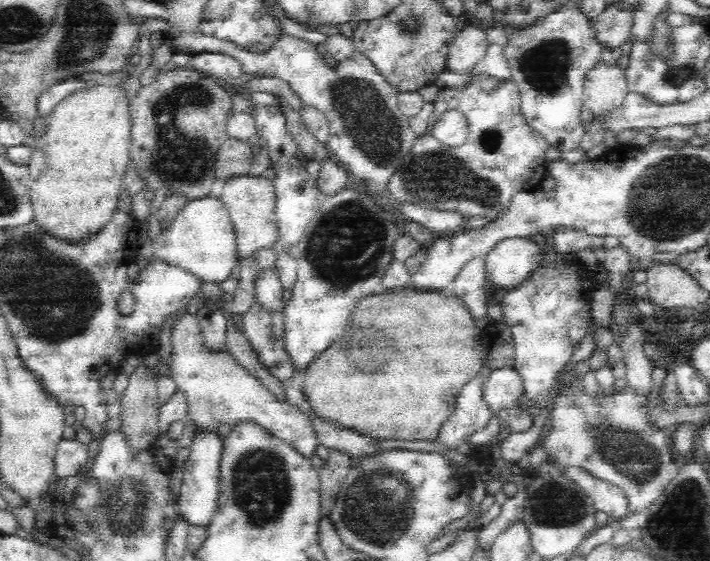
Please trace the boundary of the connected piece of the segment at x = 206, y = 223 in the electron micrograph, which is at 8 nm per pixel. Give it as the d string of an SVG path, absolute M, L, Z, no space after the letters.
M219 197L196 198L174 217L170 226L153 242L153 256L177 266L204 282L221 283L228 280L237 269L236 233L228 211Z

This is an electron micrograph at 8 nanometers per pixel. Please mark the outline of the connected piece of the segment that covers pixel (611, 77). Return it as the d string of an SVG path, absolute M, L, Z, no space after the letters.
M601 61L589 70L584 84L583 108L600 121L623 105L629 92L626 71Z

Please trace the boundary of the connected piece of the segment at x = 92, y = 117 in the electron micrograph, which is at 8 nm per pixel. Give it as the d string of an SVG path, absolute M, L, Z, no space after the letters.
M98 84L66 98L44 118L43 133L30 147L32 158L27 165L33 221L44 233L68 243L85 243L87 238L100 233L103 226L111 220L118 209L119 196L122 193L121 180L130 162L132 121L129 102L125 86Z

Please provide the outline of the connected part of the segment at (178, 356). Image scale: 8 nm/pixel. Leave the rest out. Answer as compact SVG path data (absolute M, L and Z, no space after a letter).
M187 312L175 321L171 330L171 344L170 376L174 379L177 388L182 390L187 398L187 419L195 422L195 433L209 433L210 431L216 430L216 427L220 426L220 424L232 425L236 424L236 422L240 422L240 420L253 420L260 426L263 426L276 438L295 447L296 451L314 461L314 466L317 470L320 469L321 466L317 465L318 460L315 456L316 448L318 448L320 444L311 415L303 414L295 405L278 400L274 394L264 388L264 385L262 385L258 379L248 373L244 367L241 367L232 358L230 353L214 352L204 347L202 339L200 339L200 323L198 323L196 315Z

